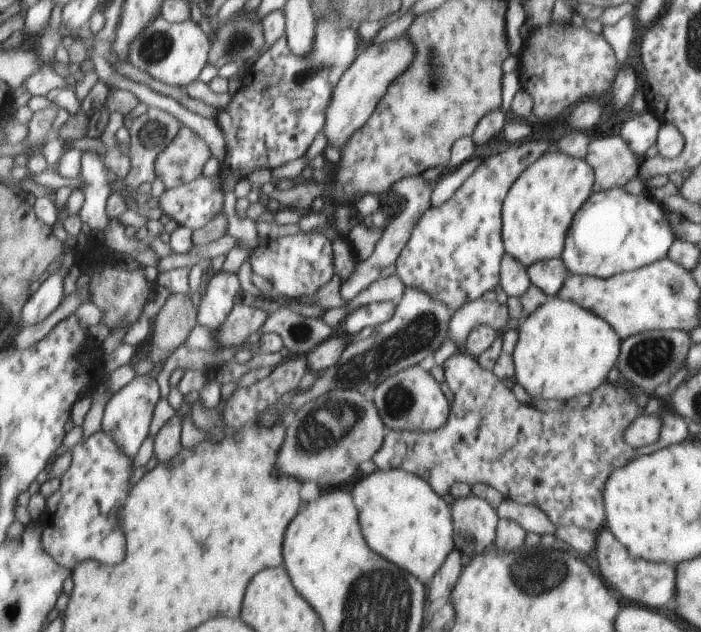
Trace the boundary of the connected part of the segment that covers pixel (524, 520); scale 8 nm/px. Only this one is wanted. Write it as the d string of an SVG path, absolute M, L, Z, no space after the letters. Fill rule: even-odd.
M501 499L498 505L499 518L519 524L525 532L534 532L539 535L554 534L555 532L556 526L537 506L519 504L509 499Z

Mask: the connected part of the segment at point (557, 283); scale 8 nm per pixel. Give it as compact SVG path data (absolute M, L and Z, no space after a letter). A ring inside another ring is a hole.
M560 258L533 262L526 267L526 271L532 284L548 298L556 296L568 274Z

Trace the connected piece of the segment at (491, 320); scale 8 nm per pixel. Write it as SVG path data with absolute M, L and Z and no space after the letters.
M475 299L462 304L458 309L452 311L447 327L448 336L453 344L461 349L465 344L467 334L478 326L494 325L498 331L502 331L507 324L507 308L504 304L496 301L484 302Z

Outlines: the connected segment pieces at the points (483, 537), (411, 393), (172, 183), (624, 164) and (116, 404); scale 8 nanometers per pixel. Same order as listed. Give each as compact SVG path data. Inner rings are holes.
M479 495L455 499L451 505L454 518L455 548L461 556L481 554L495 538L495 510Z
M419 365L400 370L397 374L385 378L383 382L379 382L373 388L373 398L373 403L377 407L379 414L382 415L383 422L386 423L389 430L431 432L445 425L450 414L449 402L441 394L439 384L431 378L429 372L425 372Z
M181 124L173 140L155 156L154 178L167 190L190 183L201 174L201 166L206 164L209 156L211 152L205 142Z
M591 135L584 159L594 170L593 192L623 188L637 175L640 162L619 135Z
M148 374L137 375L133 382L115 393L105 405L101 427L115 438L117 446L131 458L139 454L143 442L149 436L151 414L154 414L153 406L157 404L157 398L159 398L159 390L153 377Z

